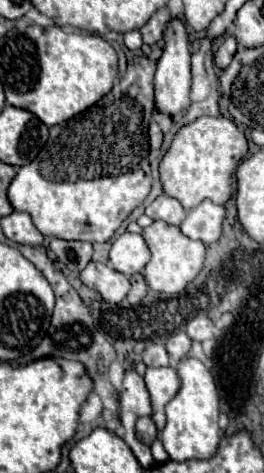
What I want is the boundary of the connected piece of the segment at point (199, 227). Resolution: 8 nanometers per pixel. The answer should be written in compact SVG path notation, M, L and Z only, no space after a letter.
M202 201L198 207L188 211L186 219L180 225L180 231L190 239L202 241L204 245L216 243L222 233L222 219L224 219L222 205L214 205L212 201Z

